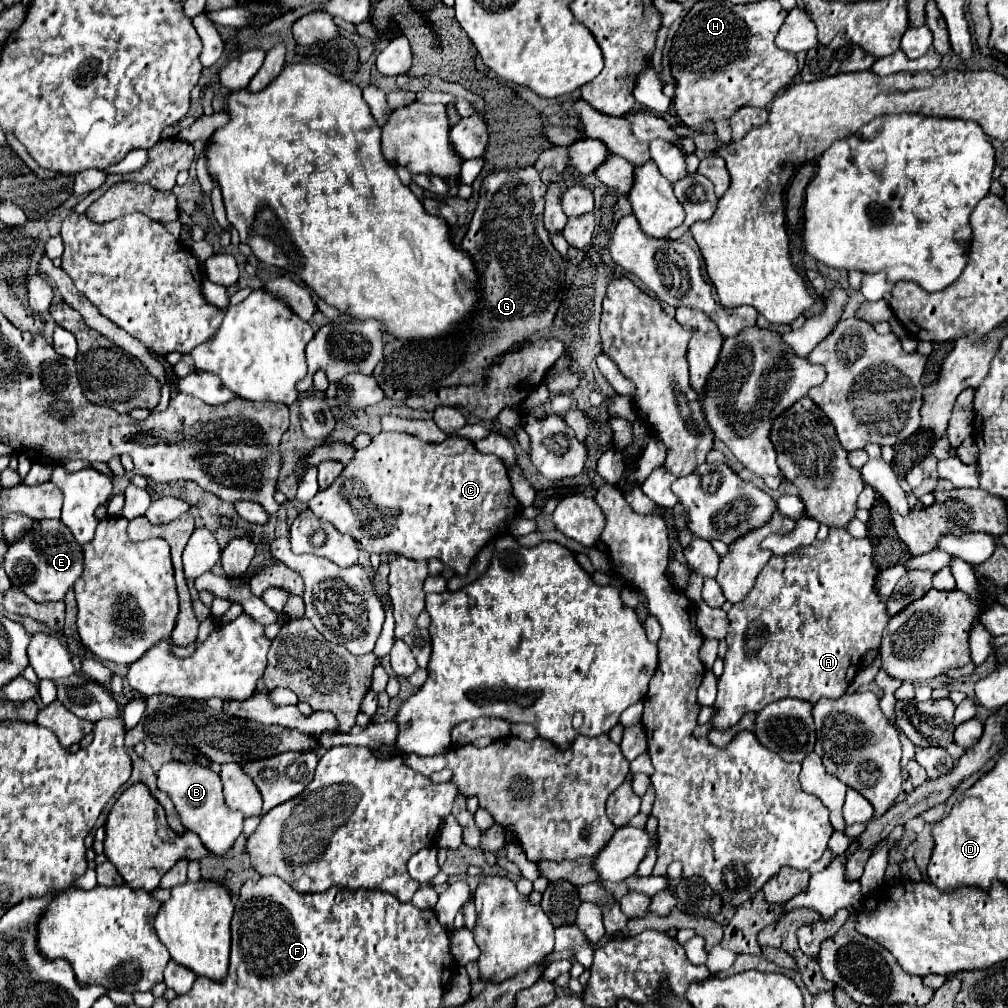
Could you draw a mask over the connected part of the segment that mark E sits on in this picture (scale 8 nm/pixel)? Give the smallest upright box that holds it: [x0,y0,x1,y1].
[4,520,82,604]

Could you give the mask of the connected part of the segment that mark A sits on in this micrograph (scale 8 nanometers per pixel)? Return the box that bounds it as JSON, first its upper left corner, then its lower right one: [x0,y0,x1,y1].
[714,528,888,728]

